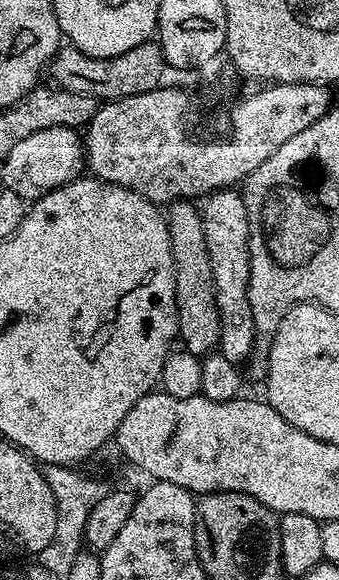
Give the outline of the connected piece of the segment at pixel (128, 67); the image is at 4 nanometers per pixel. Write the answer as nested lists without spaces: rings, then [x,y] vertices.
[[[149,41],[122,53],[118,57],[95,59],[71,45],[61,46],[50,64],[51,82],[97,101],[134,97],[138,93],[150,93],[165,82],[166,64],[159,42]]]

